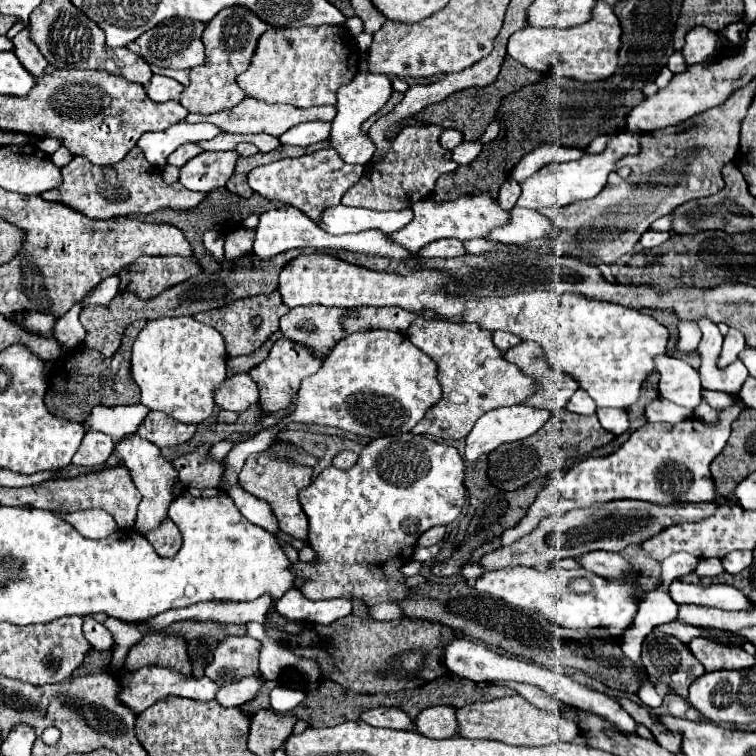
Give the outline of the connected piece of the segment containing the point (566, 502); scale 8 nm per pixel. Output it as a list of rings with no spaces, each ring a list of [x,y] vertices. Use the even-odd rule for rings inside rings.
[[[743,404],[739,406],[731,406],[719,412],[721,420],[717,426],[707,426],[697,418],[689,418],[681,424],[677,424],[673,430],[667,430],[665,426],[655,426],[655,424],[645,424],[641,428],[637,428],[635,432],[631,432],[629,440],[615,450],[609,456],[603,458],[585,458],[575,462],[563,478],[552,480],[554,473],[548,477],[546,486],[539,492],[539,496],[535,498],[535,502],[529,508],[529,514],[511,530],[505,530],[505,534],[501,536],[501,544],[513,544],[519,538],[523,538],[525,534],[533,532],[539,522],[547,516],[561,516],[567,514],[573,508],[589,508],[595,504],[605,504],[611,500],[643,500],[643,502],[651,502],[657,506],[669,506],[669,504],[685,504],[685,502],[715,502],[719,500],[719,492],[715,490],[715,482],[711,478],[709,472],[709,464],[715,458],[715,454],[719,454],[719,450],[723,450],[727,438],[729,438],[729,426],[731,422],[745,410]]]

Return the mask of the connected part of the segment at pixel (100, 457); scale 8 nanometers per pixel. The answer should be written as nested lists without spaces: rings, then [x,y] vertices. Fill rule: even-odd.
[[[89,430],[79,446],[79,450],[73,456],[73,464],[75,466],[87,466],[87,468],[97,468],[101,464],[105,464],[105,460],[109,458],[109,454],[113,452],[115,444],[113,440],[103,434],[103,432],[93,432]]]

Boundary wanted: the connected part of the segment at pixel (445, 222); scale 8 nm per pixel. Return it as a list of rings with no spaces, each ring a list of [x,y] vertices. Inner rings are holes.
[[[477,194],[477,196],[461,196],[453,202],[437,204],[435,200],[421,200],[413,206],[415,218],[405,228],[391,234],[391,238],[405,246],[413,256],[423,248],[425,244],[441,238],[457,238],[457,240],[469,240],[469,238],[483,238],[489,234],[495,226],[503,226],[509,220],[509,212],[501,210],[497,200],[491,200],[489,194]]]

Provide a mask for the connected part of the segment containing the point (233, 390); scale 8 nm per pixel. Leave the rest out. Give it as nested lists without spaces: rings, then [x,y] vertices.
[[[235,374],[215,390],[215,404],[223,410],[243,412],[257,404],[259,390],[249,374]]]

